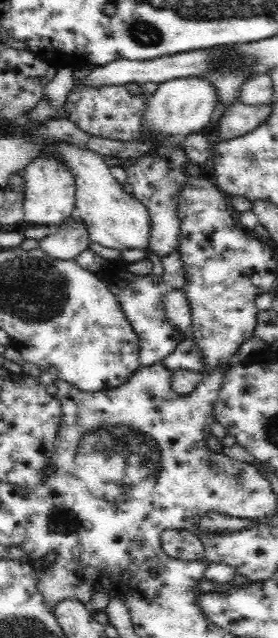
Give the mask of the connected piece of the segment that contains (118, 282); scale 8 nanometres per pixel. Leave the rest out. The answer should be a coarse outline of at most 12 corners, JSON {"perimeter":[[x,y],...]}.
{"perimeter":[[109,264],[98,277],[139,338],[142,367],[184,337],[165,322],[162,277]]}

